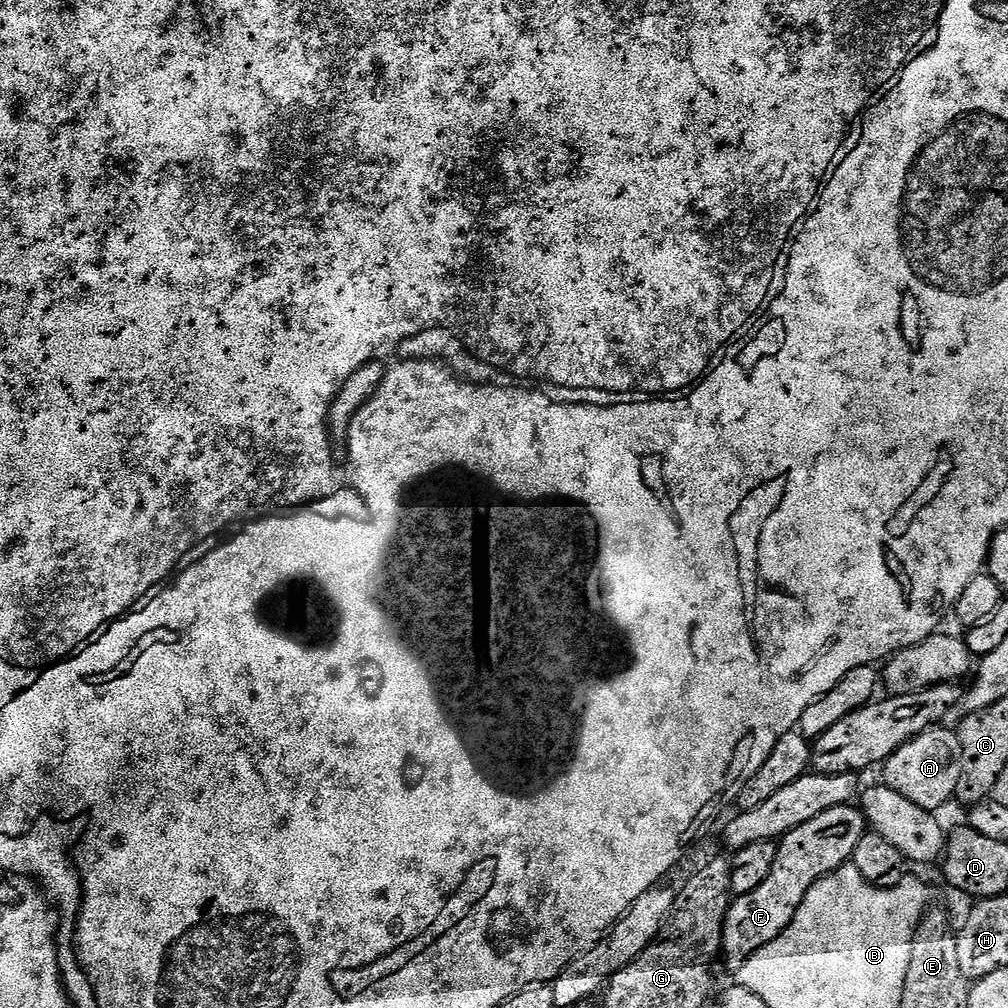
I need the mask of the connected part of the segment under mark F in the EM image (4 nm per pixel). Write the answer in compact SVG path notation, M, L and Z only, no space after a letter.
M843 804L834 806L830 810L822 810L822 814L818 814L816 818L810 818L810 822L802 822L802 826L794 826L794 830L781 836L776 846L774 868L770 876L762 882L762 886L750 890L750 894L735 897L728 905L728 913L724 918L723 959L728 959L733 966L745 964L755 952L777 940L790 926L790 922L794 922L812 886L823 876L829 876L831 872L836 872L841 866L851 861L854 846L858 846L865 831L866 821L863 811L852 804Z

